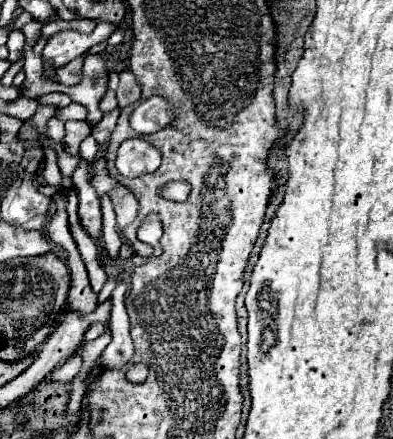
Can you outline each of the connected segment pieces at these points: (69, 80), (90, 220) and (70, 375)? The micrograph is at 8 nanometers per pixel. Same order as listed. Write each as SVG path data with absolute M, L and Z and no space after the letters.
M85 54L72 60L69 64L53 70L51 72L43 72L43 78L45 80L55 80L59 84L67 84L67 86L73 86L77 82L81 82L83 62L85 60Z
M79 160L79 166L73 172L73 182L79 190L79 218L81 218L81 224L93 240L101 240L101 236L103 236L103 232L101 232L101 224L103 224L101 206L99 206L99 200L97 200L97 194L95 194L93 186L87 178L87 162L85 160Z
M81 350L77 352L77 356L73 356L71 360L67 360L55 374L51 374L51 380L53 380L53 382L71 382L71 380L77 376L80 368Z

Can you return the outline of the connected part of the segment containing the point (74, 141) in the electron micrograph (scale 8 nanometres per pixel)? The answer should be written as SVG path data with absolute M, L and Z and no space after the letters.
M67 122L67 136L63 140L63 148L73 156L77 156L81 140L89 134L91 134L91 126L87 122Z

